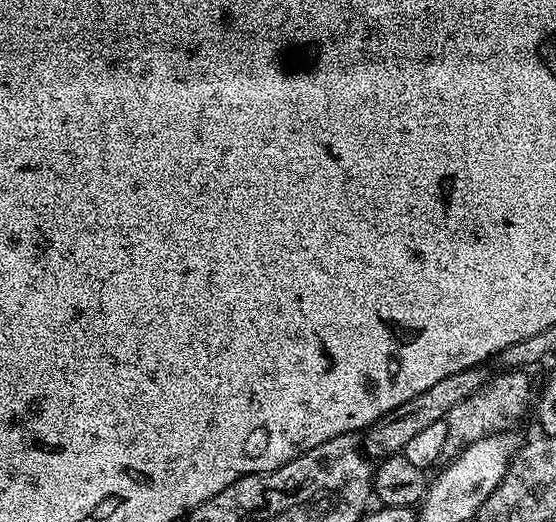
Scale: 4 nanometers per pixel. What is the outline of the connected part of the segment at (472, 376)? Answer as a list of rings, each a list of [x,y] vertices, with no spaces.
[[[481,365],[464,368],[464,372],[452,372],[452,376],[444,376],[444,380],[440,380],[436,384],[432,384],[432,388],[420,392],[420,396],[412,396],[412,400],[400,404],[400,408],[396,408],[385,418],[378,419],[365,431],[365,453],[374,460],[402,453],[408,440],[414,439],[423,428],[436,424],[436,420],[446,419],[448,412],[452,412],[452,408],[456,408],[456,404],[460,404],[460,400],[468,400],[468,396],[472,396],[472,392],[476,392],[485,382],[489,382],[492,374],[486,369],[485,365]]]

